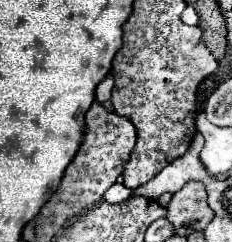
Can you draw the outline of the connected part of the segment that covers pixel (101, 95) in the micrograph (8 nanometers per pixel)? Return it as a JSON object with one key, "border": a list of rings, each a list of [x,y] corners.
{"border":[[[108,73],[108,75],[98,83],[98,87],[96,87],[96,101],[98,101],[98,103],[110,101],[110,91],[112,91],[112,87],[114,87],[114,77],[112,77],[112,73]]]}

